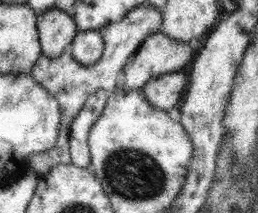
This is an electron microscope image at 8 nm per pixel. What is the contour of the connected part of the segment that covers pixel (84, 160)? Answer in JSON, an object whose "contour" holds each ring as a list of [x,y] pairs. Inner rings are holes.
{"contour":[[[103,88],[90,94],[70,124],[69,149],[71,163],[83,169],[89,169],[91,164],[88,134],[94,122],[98,120],[108,99],[108,92]]]}

